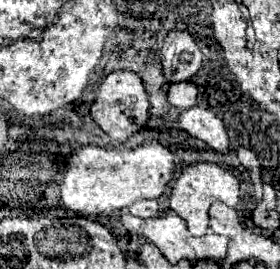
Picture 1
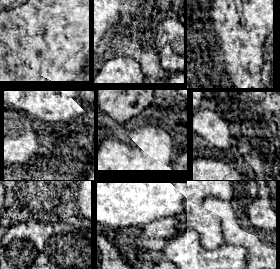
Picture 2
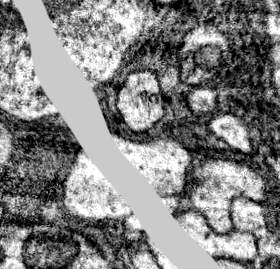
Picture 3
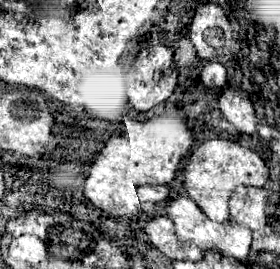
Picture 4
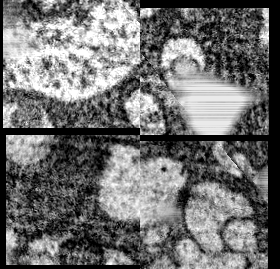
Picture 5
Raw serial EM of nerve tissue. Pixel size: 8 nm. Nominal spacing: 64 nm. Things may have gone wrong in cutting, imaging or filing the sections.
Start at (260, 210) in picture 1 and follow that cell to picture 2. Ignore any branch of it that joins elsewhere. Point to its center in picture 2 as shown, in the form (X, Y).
(264, 216)

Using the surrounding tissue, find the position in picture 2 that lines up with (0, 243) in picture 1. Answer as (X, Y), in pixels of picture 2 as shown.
(11, 242)

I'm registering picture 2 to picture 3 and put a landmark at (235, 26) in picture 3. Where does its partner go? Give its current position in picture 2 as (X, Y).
(197, 27)

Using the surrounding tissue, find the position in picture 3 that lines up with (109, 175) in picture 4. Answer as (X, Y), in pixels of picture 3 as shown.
(89, 184)

